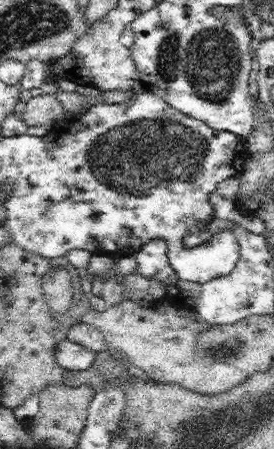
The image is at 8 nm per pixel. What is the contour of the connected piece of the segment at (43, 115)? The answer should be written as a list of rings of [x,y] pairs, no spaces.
[[[41,94],[32,97],[26,102],[26,107],[21,113],[23,121],[31,127],[32,125],[43,125],[48,121],[59,121],[63,119],[63,107],[56,96]]]

